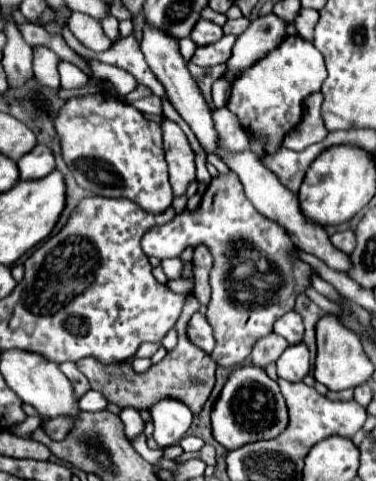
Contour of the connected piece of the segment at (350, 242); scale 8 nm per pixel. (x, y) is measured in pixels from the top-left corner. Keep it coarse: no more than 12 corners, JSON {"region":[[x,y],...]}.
{"region":[[352,230],[330,236],[338,250],[352,254],[356,234]]}

